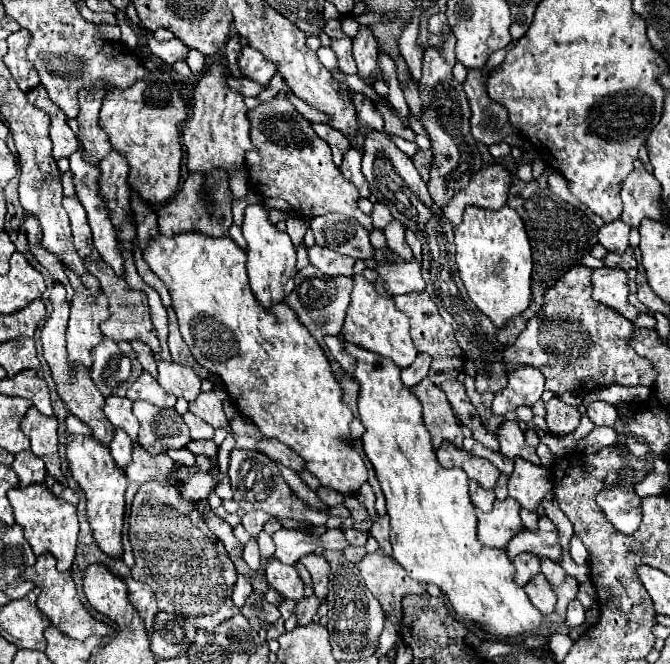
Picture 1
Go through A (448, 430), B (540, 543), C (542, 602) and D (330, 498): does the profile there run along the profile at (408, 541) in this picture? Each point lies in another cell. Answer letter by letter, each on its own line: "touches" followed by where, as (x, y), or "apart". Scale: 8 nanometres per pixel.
A: touches (422, 418)
B: touches (507, 554)
C: touches (531, 602)
D: apart

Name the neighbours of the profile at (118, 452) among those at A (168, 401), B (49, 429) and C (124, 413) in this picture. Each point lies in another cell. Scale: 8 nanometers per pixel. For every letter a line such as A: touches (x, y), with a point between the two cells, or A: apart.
A: apart
B: apart
C: touches (125, 433)

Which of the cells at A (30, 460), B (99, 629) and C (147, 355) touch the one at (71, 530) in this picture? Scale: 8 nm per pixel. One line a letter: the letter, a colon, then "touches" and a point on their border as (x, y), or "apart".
A: touches (30, 485)
B: touches (55, 559)
C: apart

